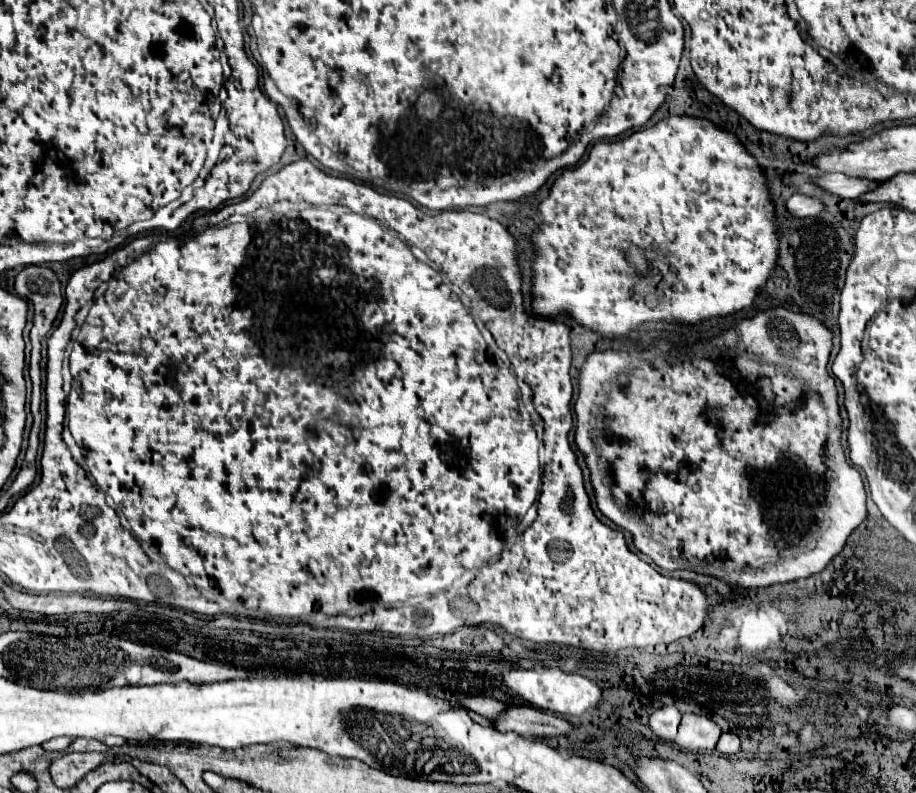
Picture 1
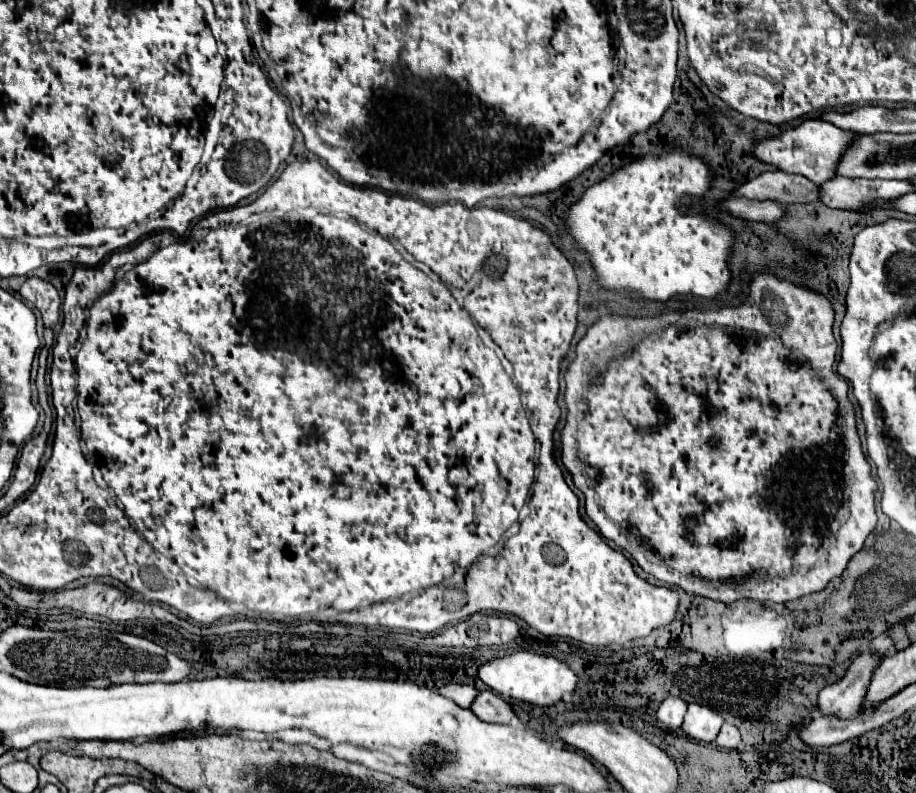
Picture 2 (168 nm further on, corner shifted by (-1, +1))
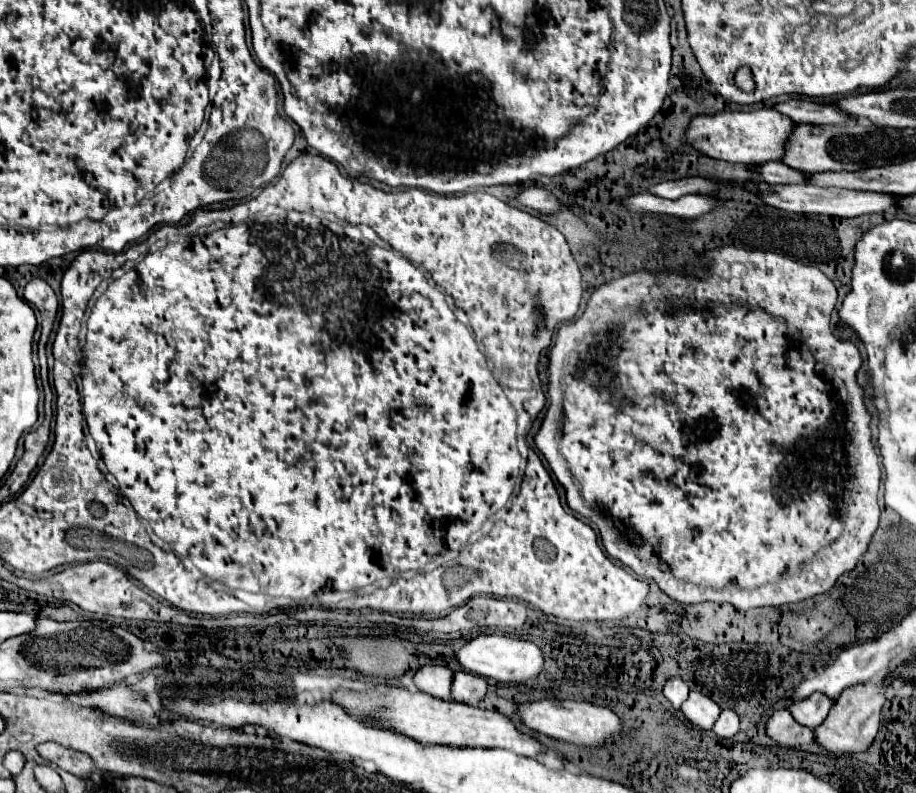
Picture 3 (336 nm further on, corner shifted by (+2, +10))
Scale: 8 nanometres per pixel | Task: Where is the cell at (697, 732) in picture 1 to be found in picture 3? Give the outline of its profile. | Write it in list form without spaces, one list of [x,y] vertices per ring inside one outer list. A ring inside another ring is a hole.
[[[697,691],[689,693],[689,699],[683,703],[681,711],[689,719],[691,725],[695,725],[703,731],[709,731],[721,713],[721,709],[715,701],[711,701],[707,695],[697,693]]]

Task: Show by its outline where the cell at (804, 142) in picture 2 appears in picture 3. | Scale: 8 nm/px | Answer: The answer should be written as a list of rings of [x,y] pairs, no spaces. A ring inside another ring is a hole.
[[[759,109],[749,113],[729,111],[717,113],[713,117],[693,117],[687,131],[687,143],[715,159],[761,165],[765,161],[781,161],[781,157],[785,155],[785,145],[795,127],[797,123],[789,121],[789,117],[785,117],[783,113],[777,113],[777,109]]]

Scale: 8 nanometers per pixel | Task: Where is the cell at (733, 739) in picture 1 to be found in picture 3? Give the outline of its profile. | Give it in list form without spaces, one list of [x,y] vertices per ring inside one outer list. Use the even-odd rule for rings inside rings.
[[[729,709],[727,711],[721,711],[719,719],[713,725],[713,733],[719,735],[719,737],[723,737],[723,739],[729,739],[737,731],[739,731],[739,717],[737,717],[737,713],[735,711],[729,711]]]

